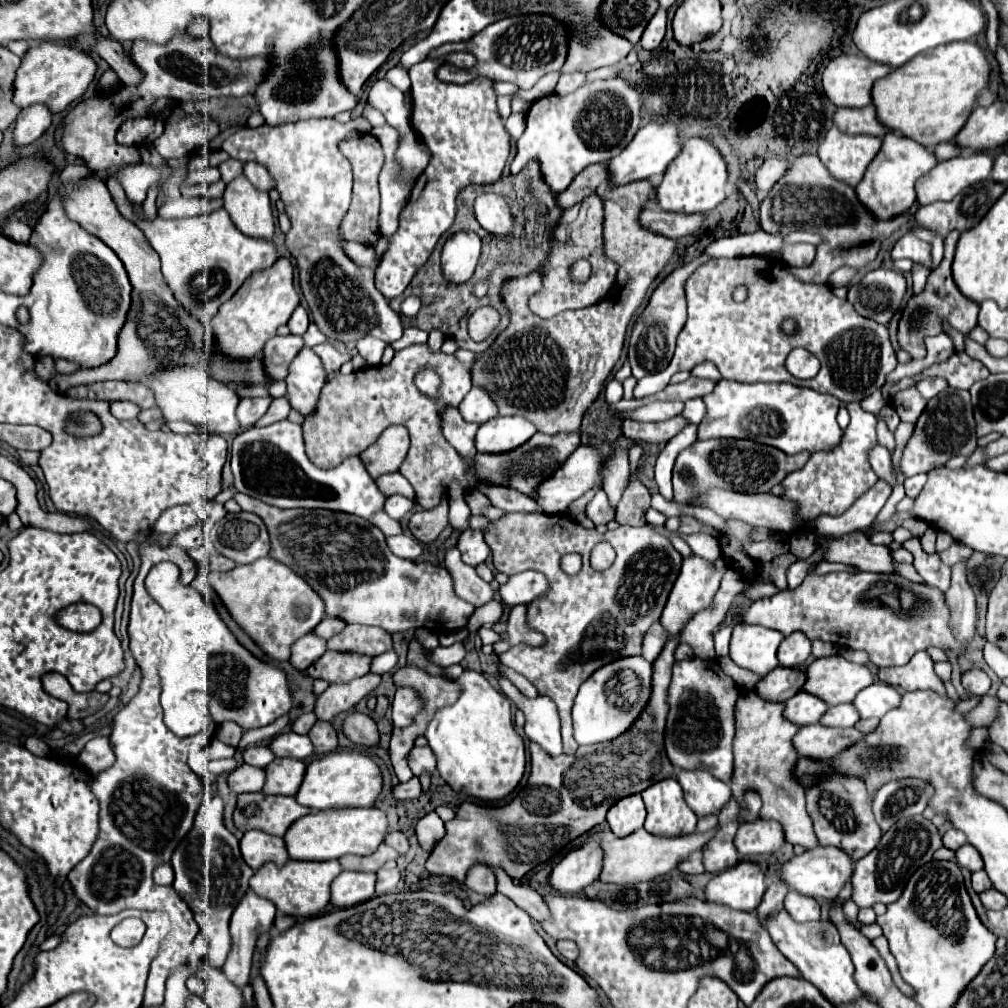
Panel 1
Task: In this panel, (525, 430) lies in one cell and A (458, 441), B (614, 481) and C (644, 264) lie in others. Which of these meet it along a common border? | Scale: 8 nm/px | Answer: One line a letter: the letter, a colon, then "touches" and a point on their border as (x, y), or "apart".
A: touches (473, 440)
B: apart
C: touches (521, 416)

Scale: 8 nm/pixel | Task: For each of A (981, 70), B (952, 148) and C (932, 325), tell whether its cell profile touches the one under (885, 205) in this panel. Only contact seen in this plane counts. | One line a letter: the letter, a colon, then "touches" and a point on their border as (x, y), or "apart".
A: touches (913, 139)
B: touches (935, 156)
C: apart

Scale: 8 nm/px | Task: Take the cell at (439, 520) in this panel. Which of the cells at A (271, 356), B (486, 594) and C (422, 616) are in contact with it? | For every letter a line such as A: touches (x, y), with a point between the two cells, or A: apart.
A: apart
B: apart
C: apart

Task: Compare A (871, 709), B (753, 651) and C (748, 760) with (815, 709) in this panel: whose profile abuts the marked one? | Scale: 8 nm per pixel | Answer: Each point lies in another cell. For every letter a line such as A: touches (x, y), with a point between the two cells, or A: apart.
A: apart
B: apart
C: touches (788, 719)

